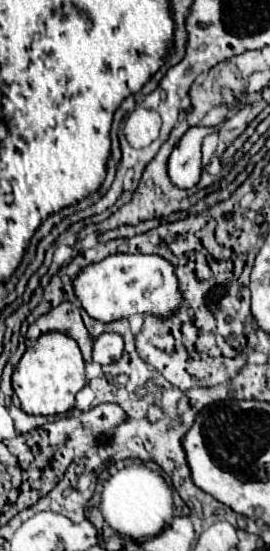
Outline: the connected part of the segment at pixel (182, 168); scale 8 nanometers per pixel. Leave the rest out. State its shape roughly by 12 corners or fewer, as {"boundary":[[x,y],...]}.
{"boundary":[[192,126],[172,148],[168,176],[178,188],[200,180],[200,144],[212,128]]}

